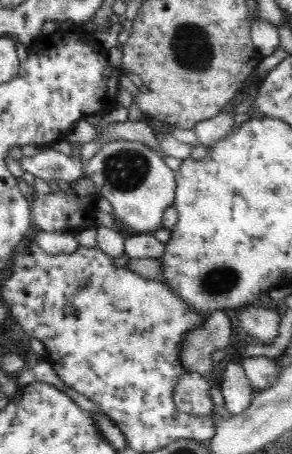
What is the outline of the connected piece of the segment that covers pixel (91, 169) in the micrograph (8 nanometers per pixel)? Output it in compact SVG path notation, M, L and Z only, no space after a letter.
M117 139L105 144L95 156L87 161L86 172L106 200L110 202L118 222L118 229L134 230L140 234L153 233L161 229L162 216L168 206L174 205L176 198L176 175L172 168L164 162L158 152L139 141Z

